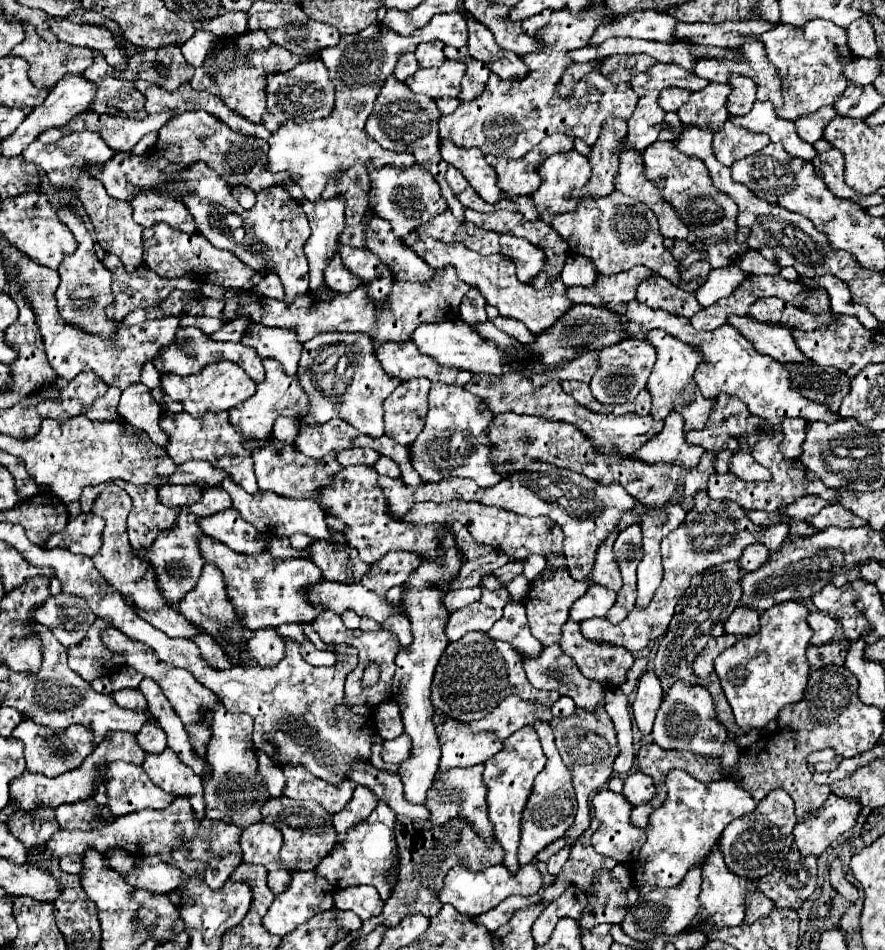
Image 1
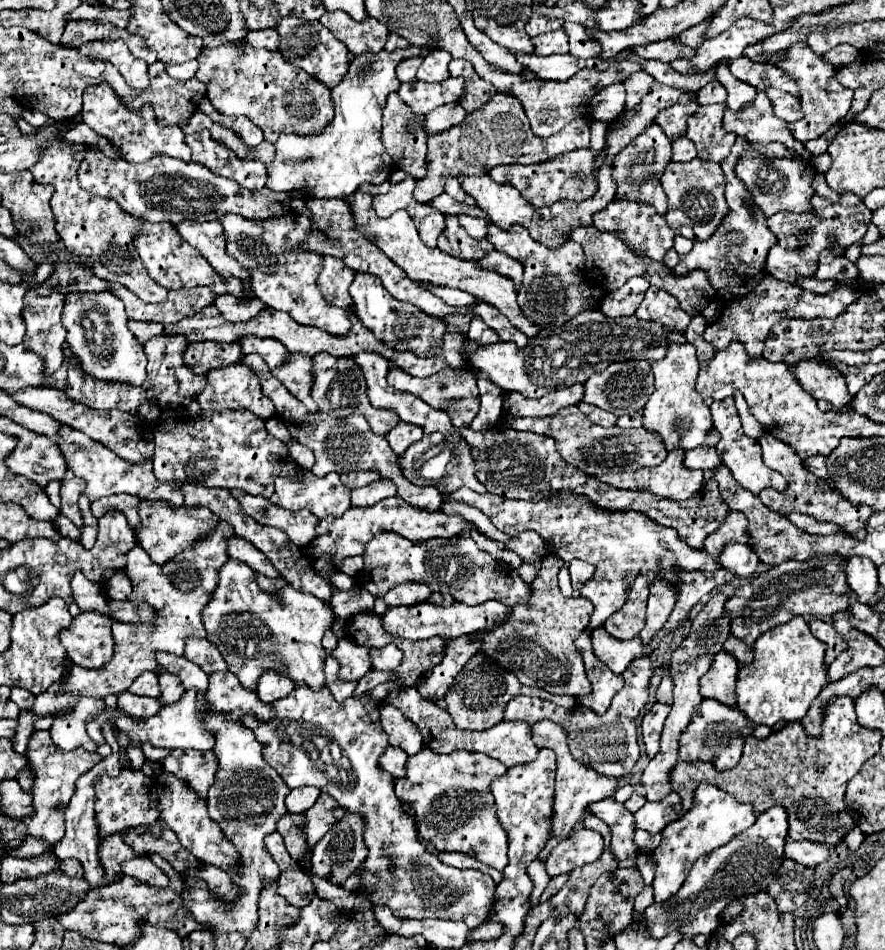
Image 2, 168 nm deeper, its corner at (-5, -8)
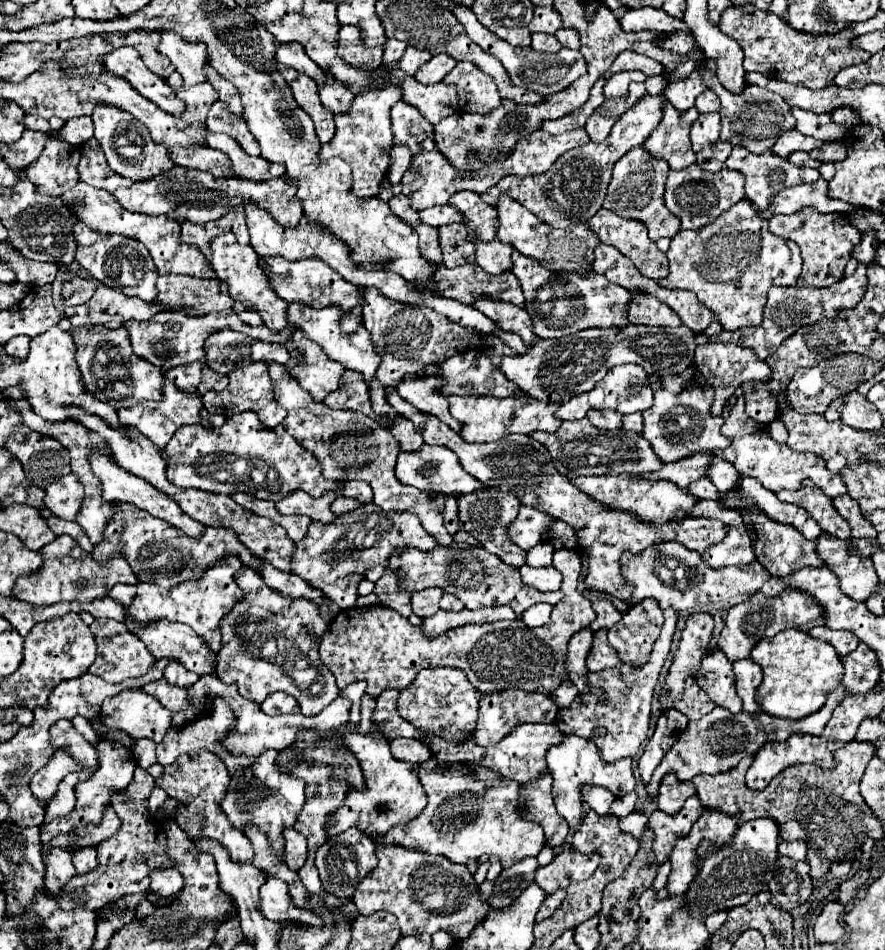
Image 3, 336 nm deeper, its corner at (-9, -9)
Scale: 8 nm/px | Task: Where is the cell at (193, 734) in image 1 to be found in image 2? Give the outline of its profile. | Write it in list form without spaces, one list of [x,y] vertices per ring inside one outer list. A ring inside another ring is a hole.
[[[175,749],[163,759],[163,769],[183,779],[201,799],[207,799],[217,773],[217,757],[213,751]]]

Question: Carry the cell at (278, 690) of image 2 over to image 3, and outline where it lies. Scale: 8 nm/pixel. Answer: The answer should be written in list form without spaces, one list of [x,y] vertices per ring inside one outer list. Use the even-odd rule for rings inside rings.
[[[275,692],[275,694],[269,694],[269,698],[265,698],[265,702],[261,704],[261,710],[265,710],[265,714],[293,714],[293,712],[299,712],[299,704],[297,700],[287,694],[287,692]]]

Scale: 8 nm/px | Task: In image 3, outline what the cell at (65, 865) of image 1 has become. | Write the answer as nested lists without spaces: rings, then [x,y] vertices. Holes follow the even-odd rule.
[[[85,848],[85,850],[81,850],[81,854],[73,854],[73,866],[75,866],[77,874],[85,874],[89,870],[95,870],[97,868],[95,848]]]

